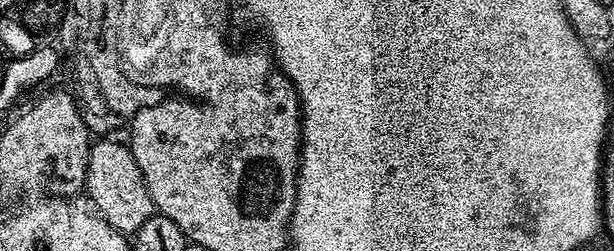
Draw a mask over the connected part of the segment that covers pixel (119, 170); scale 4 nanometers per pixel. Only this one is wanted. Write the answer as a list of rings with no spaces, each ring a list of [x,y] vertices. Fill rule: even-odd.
[[[108,136],[100,139],[101,142],[91,143],[88,152],[88,171],[84,181],[87,201],[94,207],[95,213],[105,218],[119,234],[135,235],[136,230],[142,228],[142,224],[146,224],[154,213],[142,168],[138,168],[138,160],[134,160],[131,149],[125,143],[123,146],[120,142],[111,142],[112,138]]]

